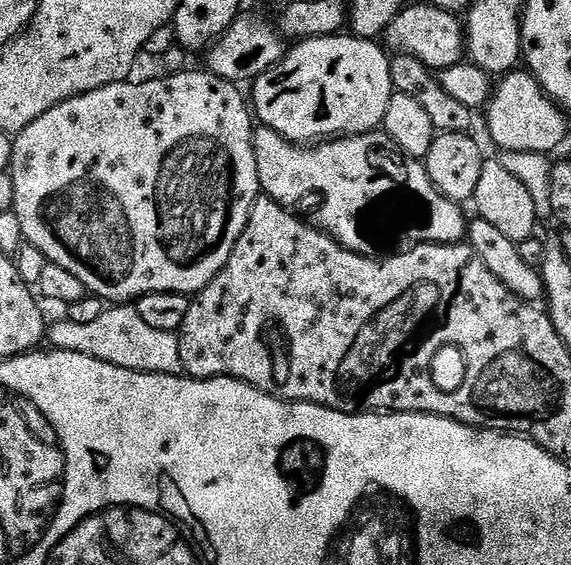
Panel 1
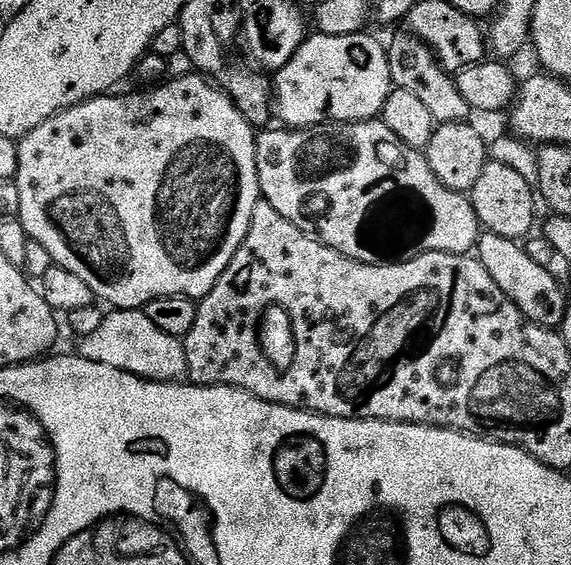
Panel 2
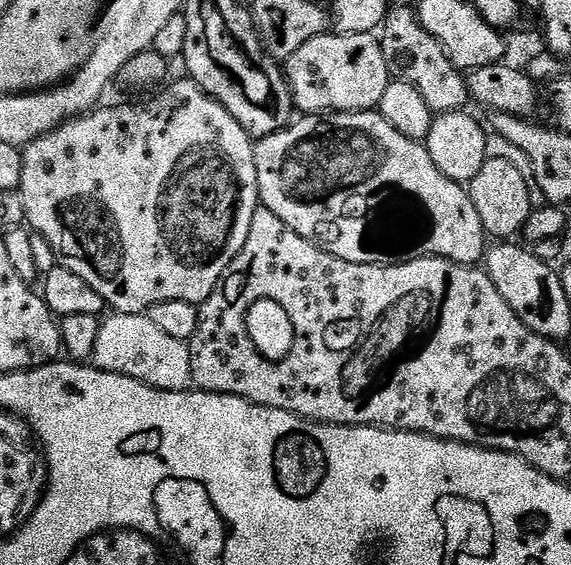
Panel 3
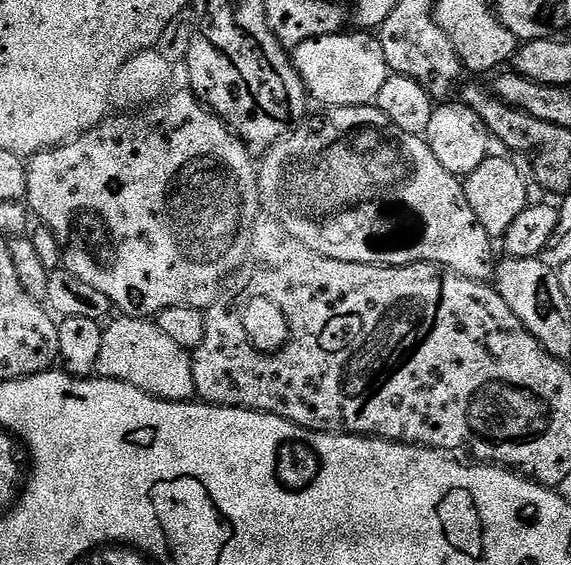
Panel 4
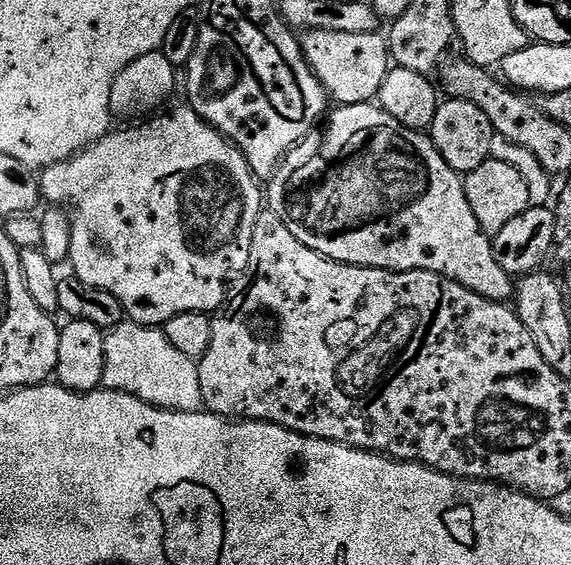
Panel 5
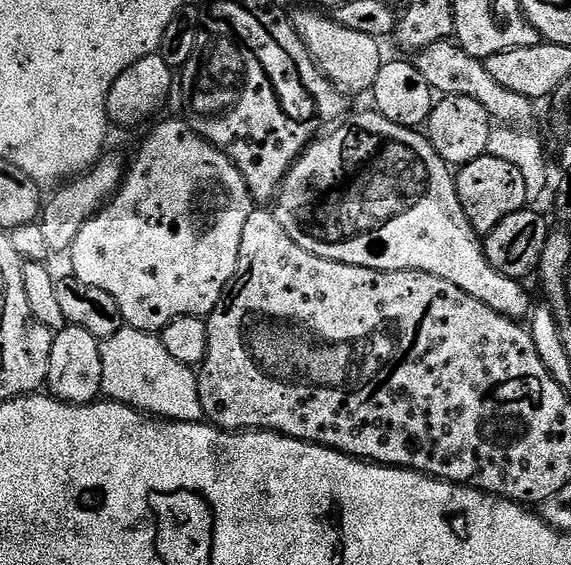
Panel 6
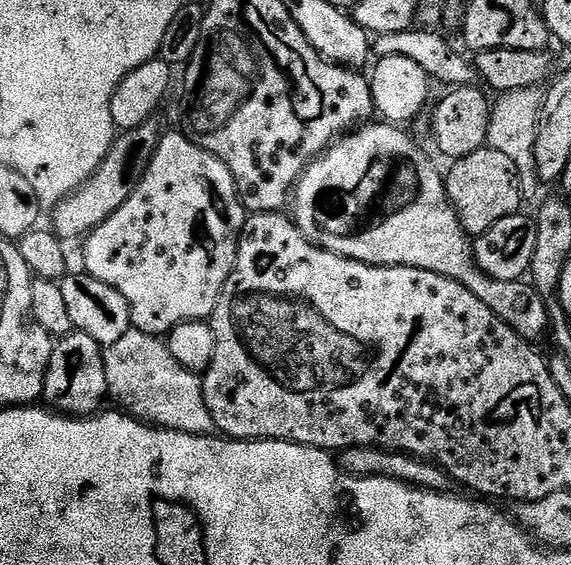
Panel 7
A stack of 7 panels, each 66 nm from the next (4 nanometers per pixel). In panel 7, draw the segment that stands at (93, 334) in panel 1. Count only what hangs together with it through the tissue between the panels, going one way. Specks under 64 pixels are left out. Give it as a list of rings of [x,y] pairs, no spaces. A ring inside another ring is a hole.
[[[135,330],[122,334],[118,342],[114,342],[104,352],[104,365],[106,366],[106,386],[108,396],[116,399],[121,409],[127,415],[136,417],[158,428],[169,428],[175,432],[198,434],[207,436],[213,431],[210,410],[206,410],[204,385],[197,373],[186,370],[170,354],[167,343],[163,339],[151,336],[145,332]]]

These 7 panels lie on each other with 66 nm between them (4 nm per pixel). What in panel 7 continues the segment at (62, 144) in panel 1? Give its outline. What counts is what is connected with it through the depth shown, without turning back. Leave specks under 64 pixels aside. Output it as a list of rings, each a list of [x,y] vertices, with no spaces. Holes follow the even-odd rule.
[[[165,131],[134,194],[83,241],[83,271],[98,278],[98,282],[106,282],[106,286],[114,286],[126,298],[135,331],[160,338],[182,322],[211,317],[232,273],[245,219],[244,203],[227,166],[214,154],[199,148],[183,131]]]

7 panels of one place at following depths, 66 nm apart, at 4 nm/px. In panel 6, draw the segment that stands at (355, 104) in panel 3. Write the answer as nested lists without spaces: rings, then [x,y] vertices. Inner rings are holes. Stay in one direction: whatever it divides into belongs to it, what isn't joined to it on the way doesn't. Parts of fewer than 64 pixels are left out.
[[[296,12],[291,13],[290,19],[298,38],[331,84],[345,94],[367,93],[371,89],[382,63],[381,41],[370,38],[370,34],[358,34],[358,30],[346,30],[346,26],[328,14],[319,16],[316,12]]]

